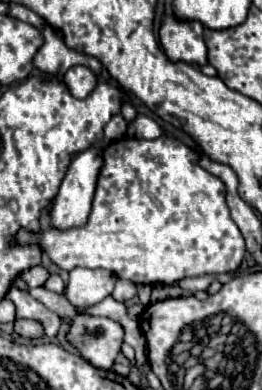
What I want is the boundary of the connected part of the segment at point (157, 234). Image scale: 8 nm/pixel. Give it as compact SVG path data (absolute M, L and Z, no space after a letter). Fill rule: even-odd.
M168 136L156 140L122 138L112 142L102 150L102 168L88 224L66 232L50 228L48 232L30 234L20 230L16 240L22 244L38 244L62 270L76 266L104 268L116 278L132 280L134 284L178 284L182 278L204 274L234 274L240 268L246 248L226 206L224 182L204 170L198 158L196 150Z

